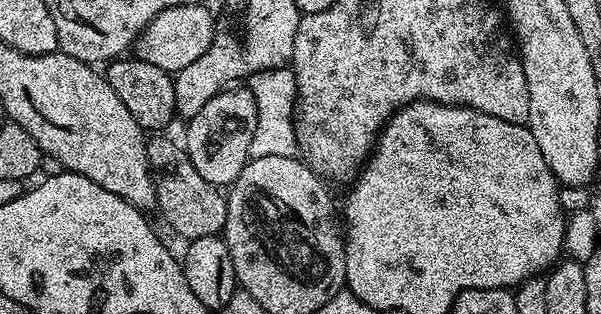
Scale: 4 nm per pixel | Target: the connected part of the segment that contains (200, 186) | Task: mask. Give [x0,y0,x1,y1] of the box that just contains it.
[153,139,228,241]

